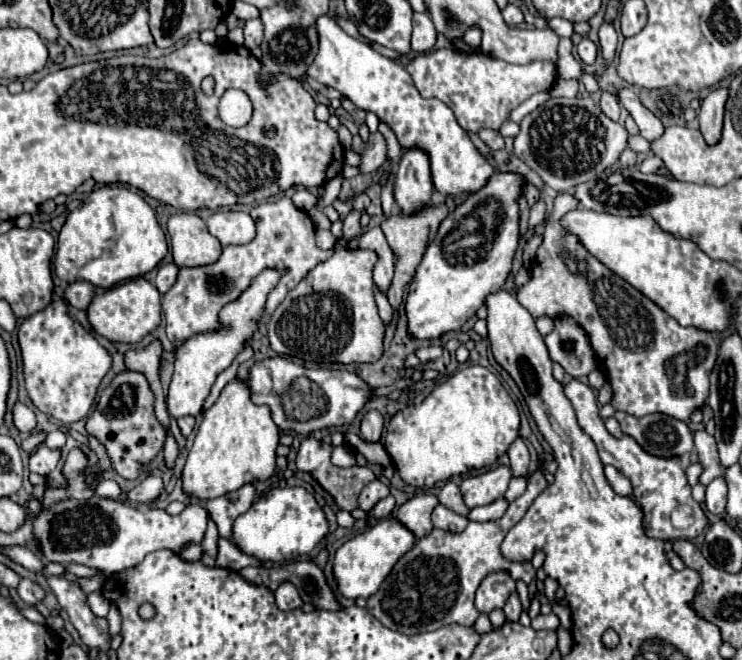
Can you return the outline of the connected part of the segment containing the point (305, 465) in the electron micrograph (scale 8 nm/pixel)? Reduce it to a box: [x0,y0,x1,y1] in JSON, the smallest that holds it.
[295,437,375,511]

